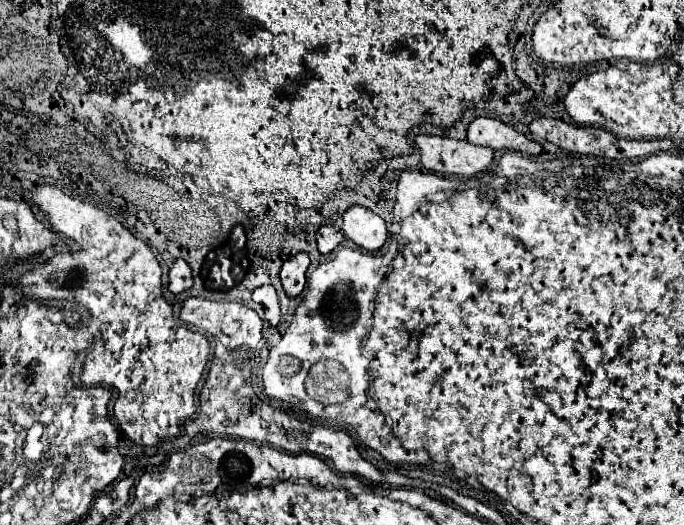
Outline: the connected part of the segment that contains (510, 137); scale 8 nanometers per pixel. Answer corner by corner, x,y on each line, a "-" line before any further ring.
477,117
469,125
467,141
471,141
473,145
483,145
491,149
513,149
527,155
541,153
541,145
537,145
537,149
531,149
533,141
525,139
521,133
517,133
513,127
505,125
503,121
489,119
489,117

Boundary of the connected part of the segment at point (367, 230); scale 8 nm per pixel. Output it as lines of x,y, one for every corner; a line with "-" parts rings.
353,205
343,213
343,231
365,251
379,251
387,241
385,221
361,205

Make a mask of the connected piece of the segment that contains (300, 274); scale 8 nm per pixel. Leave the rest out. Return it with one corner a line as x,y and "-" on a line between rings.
297,253
295,257
291,257
283,263
279,279
281,279
283,289
289,297
297,297
303,291
307,267
309,267
309,255
307,253

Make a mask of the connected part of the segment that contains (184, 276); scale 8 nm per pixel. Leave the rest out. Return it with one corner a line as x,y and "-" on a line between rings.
177,259
169,271
169,291
173,295
179,295
179,293
191,289
191,285
193,285
191,267
183,259

